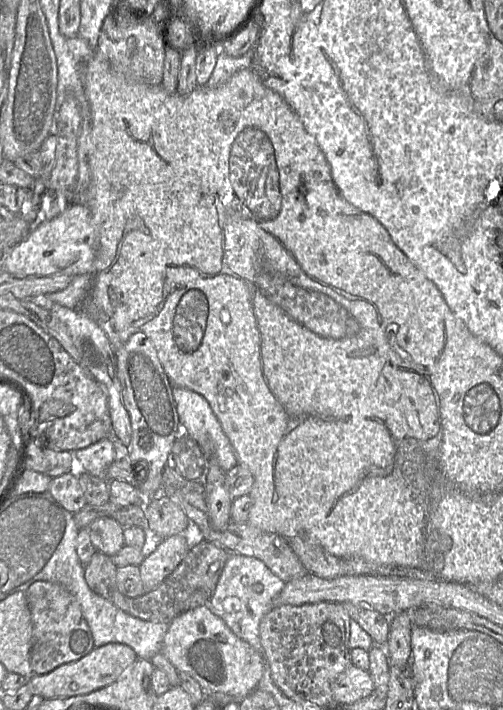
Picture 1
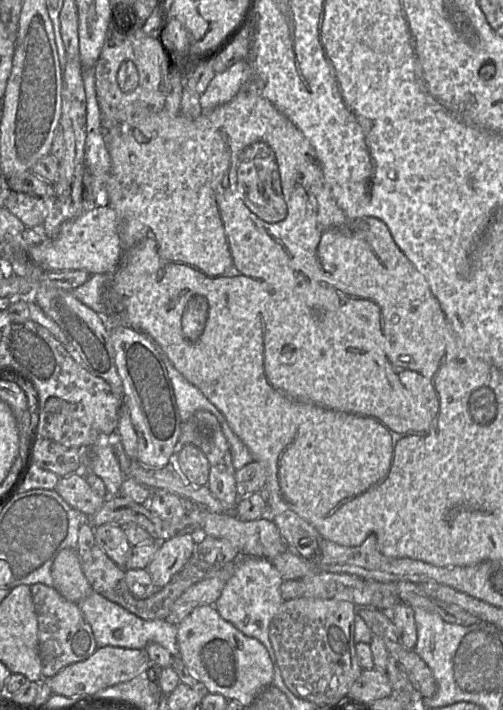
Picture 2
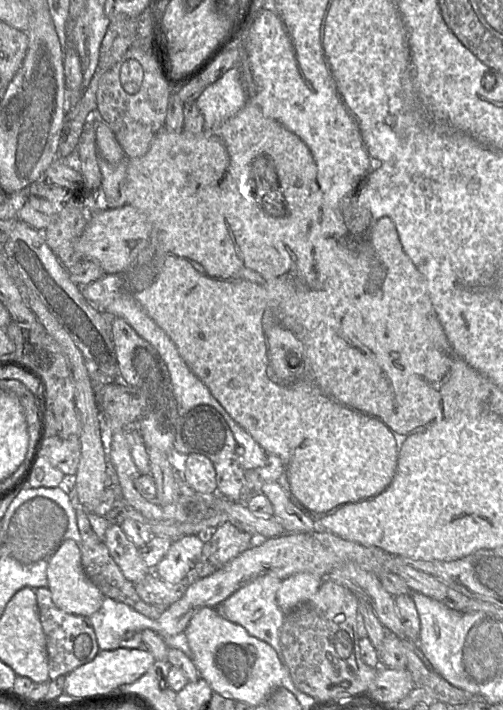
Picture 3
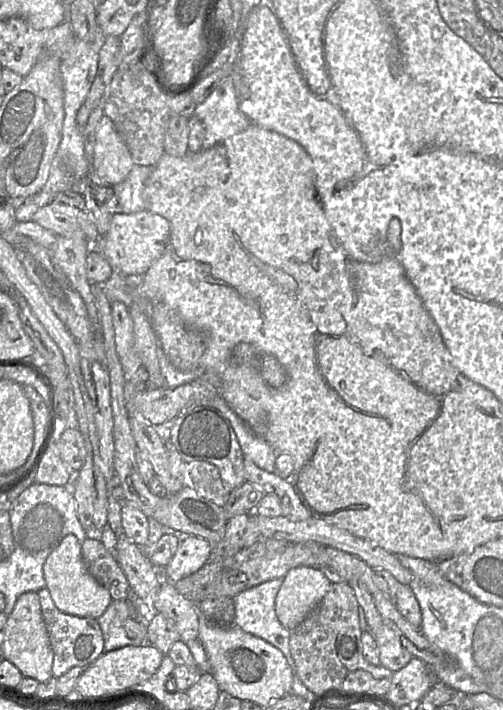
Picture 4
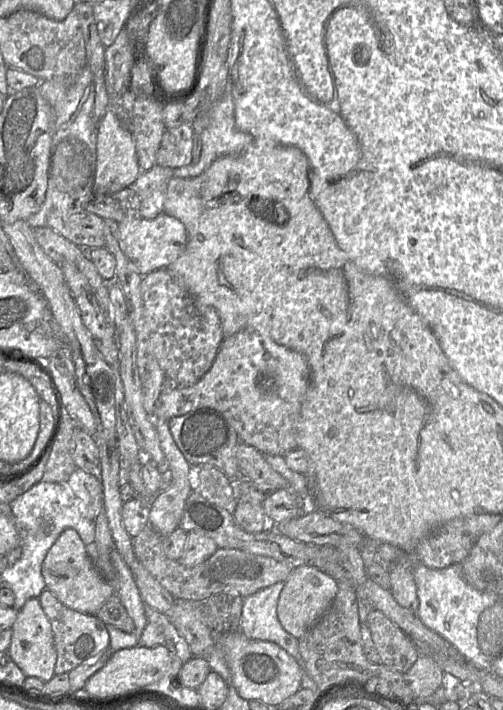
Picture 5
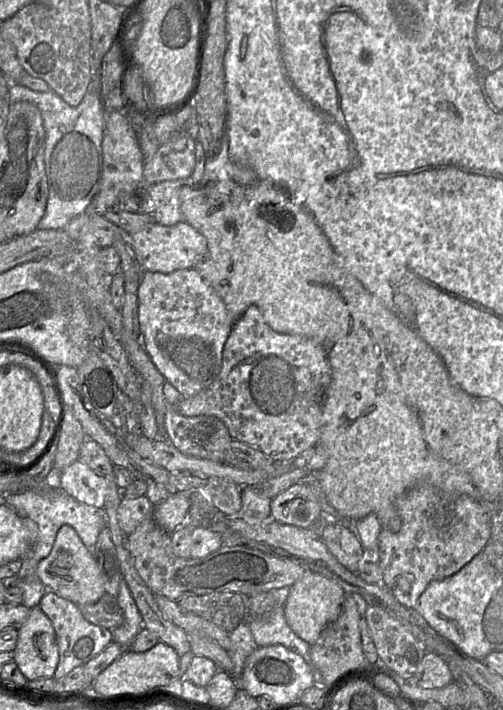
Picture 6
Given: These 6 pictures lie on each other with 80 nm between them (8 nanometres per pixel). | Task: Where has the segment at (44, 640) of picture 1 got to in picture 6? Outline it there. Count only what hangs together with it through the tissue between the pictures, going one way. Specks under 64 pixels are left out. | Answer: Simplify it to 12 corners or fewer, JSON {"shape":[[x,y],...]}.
{"shape":[[52,591],[39,607],[59,649],[53,678],[85,665],[113,642],[110,629]]}

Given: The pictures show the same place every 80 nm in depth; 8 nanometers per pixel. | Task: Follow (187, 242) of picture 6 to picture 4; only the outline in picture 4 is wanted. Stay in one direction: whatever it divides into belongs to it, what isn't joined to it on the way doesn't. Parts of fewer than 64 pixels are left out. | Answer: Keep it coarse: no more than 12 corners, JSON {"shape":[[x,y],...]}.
{"shape":[[114,213],[97,248],[115,273],[142,276],[164,254],[169,222]]}

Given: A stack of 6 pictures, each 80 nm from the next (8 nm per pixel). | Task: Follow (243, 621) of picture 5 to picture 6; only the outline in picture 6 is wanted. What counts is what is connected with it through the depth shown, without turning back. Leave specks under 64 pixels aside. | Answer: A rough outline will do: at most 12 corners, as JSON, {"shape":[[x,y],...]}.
{"shape":[[289,589],[271,590],[273,607],[247,622],[258,647],[283,645],[312,670],[314,685],[326,686],[311,659],[311,645],[285,619]]}

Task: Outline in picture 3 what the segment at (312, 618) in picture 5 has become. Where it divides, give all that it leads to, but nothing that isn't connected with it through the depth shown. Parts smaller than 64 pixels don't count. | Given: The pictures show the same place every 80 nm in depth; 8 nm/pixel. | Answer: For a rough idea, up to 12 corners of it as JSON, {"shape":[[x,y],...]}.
{"shape":[[310,573],[283,579],[277,603],[284,615],[314,596],[323,580]]}

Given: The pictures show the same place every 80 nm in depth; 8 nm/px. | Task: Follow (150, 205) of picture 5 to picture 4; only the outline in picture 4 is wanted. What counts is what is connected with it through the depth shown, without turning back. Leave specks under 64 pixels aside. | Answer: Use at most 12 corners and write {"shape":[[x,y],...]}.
{"shape":[[134,164],[112,199],[99,205],[111,214],[146,210],[142,191],[153,166]]}

